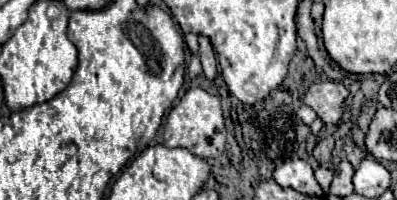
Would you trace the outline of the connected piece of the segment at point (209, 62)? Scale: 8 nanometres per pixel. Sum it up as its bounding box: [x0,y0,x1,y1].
[198,34,216,78]

